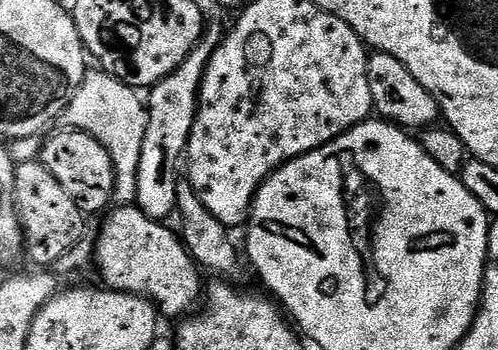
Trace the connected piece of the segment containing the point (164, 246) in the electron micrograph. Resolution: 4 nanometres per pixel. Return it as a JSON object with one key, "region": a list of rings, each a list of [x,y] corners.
{"region":[[[137,204],[126,205],[115,211],[117,212],[109,214],[111,217],[103,223],[102,230],[94,241],[94,261],[99,271],[106,276],[105,284],[120,293],[134,293],[138,297],[149,298],[163,318],[185,318],[187,313],[195,310],[194,303],[203,298],[204,284],[202,285],[203,274],[200,272],[200,266],[182,244],[181,236],[175,230],[173,233],[168,227],[169,224],[154,221],[144,215],[144,211],[140,211]]]}

